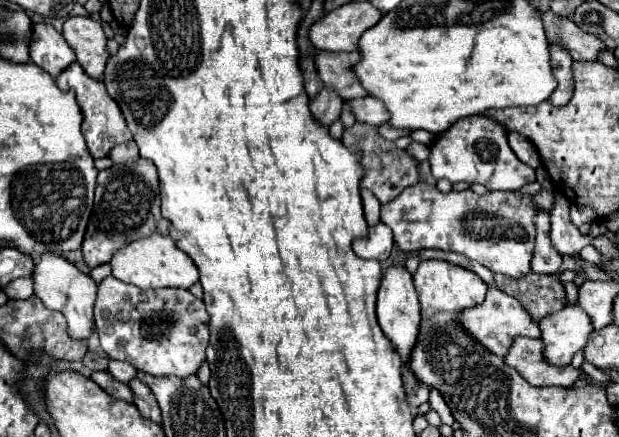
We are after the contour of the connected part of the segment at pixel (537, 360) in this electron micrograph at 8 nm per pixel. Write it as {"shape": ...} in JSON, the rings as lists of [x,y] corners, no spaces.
{"shape":[[[517,337],[511,353],[505,357],[505,363],[515,367],[519,375],[529,381],[531,385],[559,385],[559,387],[573,387],[581,375],[581,369],[571,365],[551,365],[543,357],[543,341]]]}

